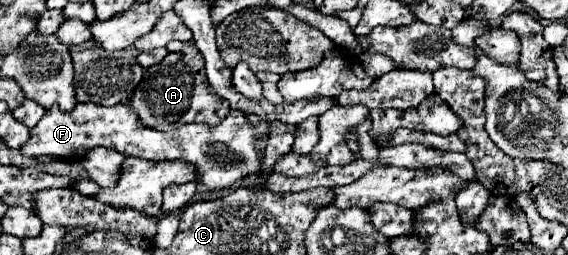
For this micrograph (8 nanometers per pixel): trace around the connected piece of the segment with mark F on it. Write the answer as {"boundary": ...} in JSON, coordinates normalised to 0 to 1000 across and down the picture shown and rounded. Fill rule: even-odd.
{"boundary":[[[137,400],[127,439],[109,439],[102,416],[92,416],[81,431],[81,455],[74,455],[63,502],[53,510],[53,541],[35,580],[35,596],[46,620],[92,612],[102,627],[137,635],[141,620],[148,620],[151,596],[158,596],[169,573],[201,580],[222,612],[257,620],[275,635],[282,627],[335,635],[349,659],[349,698],[359,714],[366,745],[405,737],[408,722],[430,706],[433,690],[454,690],[461,659],[451,494],[423,431],[405,431],[405,447],[380,494],[327,486],[310,510],[278,518],[271,502],[254,494],[225,408],[204,408],[187,424],[162,400],[155,408]],[[398,596],[405,604],[405,620],[387,635],[384,620],[391,620],[391,604]]]}

